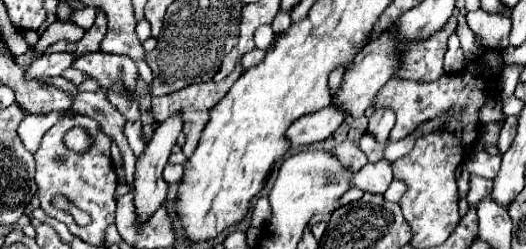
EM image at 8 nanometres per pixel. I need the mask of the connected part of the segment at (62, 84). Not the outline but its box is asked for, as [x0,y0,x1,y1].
[40,76,136,186]

